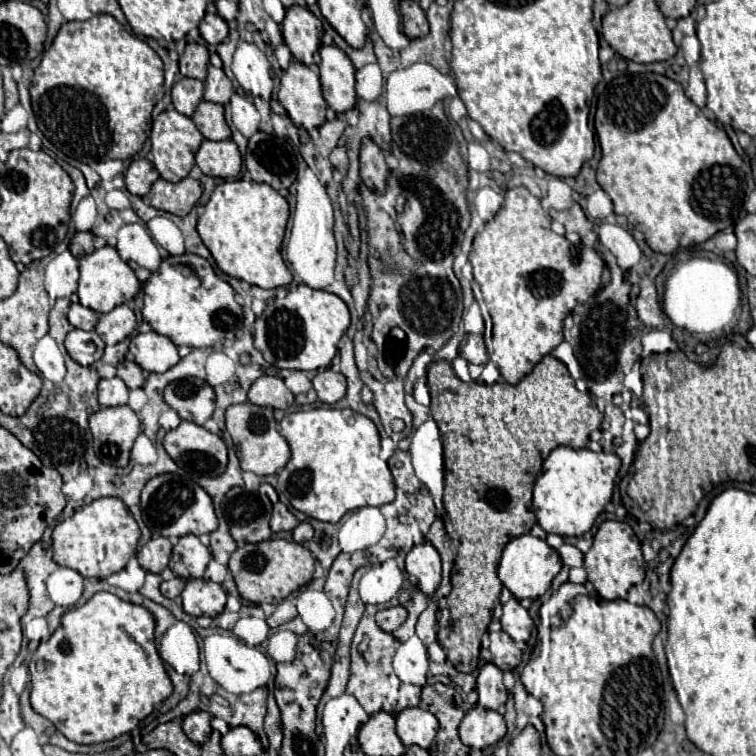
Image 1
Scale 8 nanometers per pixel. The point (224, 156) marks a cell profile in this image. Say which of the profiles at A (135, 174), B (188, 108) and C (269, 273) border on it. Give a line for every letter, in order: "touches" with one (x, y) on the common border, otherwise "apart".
A: apart
B: apart
C: touches (233, 178)

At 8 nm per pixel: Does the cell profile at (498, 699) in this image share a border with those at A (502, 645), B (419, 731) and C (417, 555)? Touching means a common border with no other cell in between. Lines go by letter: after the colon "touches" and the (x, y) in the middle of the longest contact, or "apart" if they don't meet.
A: touches (497, 666)
B: apart
C: apart

